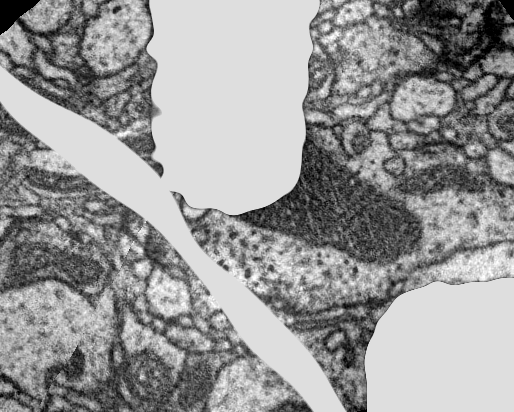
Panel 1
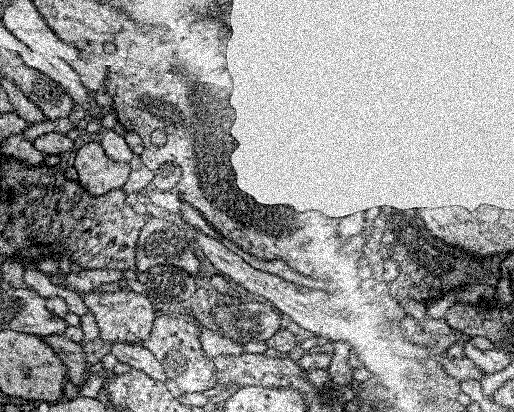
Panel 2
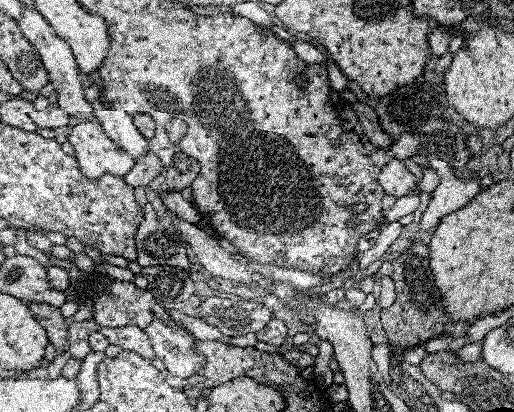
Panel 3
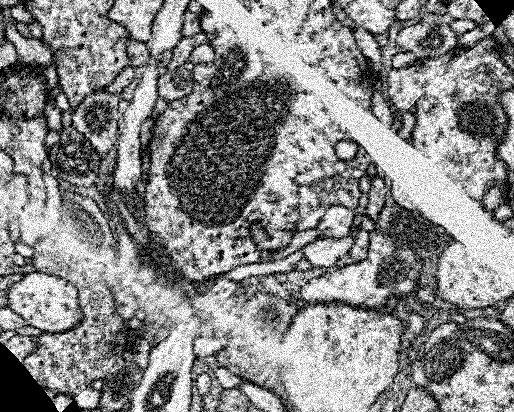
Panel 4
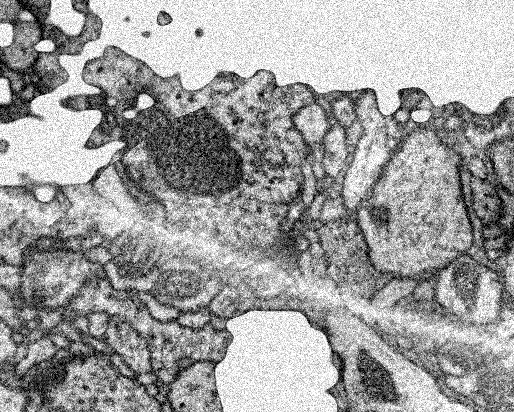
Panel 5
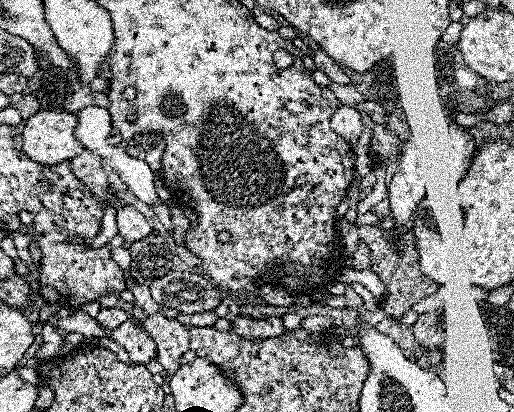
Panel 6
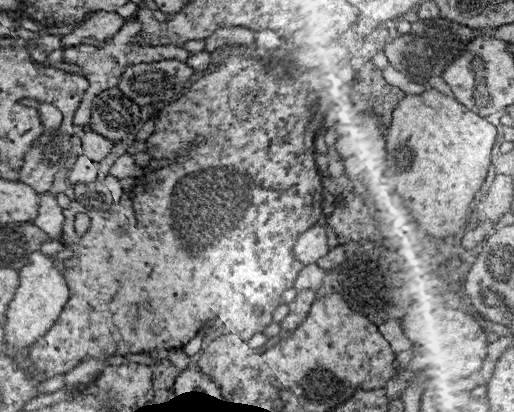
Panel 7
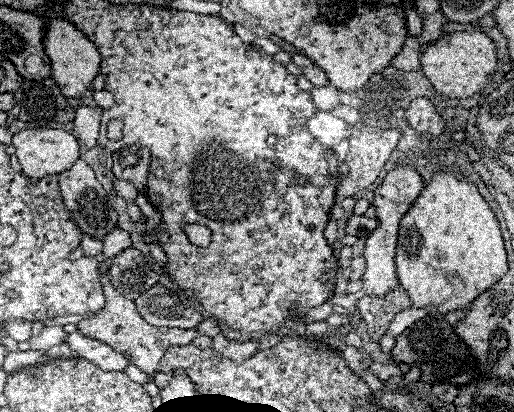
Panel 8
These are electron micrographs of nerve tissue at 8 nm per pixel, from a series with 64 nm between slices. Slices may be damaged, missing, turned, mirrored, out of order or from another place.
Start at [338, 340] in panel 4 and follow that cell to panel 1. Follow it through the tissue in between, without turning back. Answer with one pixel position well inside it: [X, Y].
[45, 338]

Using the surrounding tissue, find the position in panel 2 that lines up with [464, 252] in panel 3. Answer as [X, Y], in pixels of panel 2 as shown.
[452, 213]

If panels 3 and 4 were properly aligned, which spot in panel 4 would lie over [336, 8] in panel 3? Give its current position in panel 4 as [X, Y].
[451, 93]

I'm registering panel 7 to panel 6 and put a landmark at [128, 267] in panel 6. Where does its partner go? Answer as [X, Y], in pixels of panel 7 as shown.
[91, 103]

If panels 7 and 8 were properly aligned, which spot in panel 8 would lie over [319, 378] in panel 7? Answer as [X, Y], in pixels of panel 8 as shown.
[332, 12]

